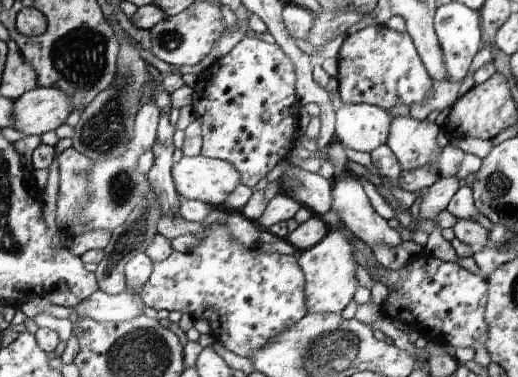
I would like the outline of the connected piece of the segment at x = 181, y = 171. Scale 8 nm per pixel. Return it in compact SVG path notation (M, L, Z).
M197 155L185 156L173 163L171 169L176 193L186 200L197 200L207 203L213 208L223 207L225 201L236 192L237 186L242 183L242 175L231 162L219 158Z

